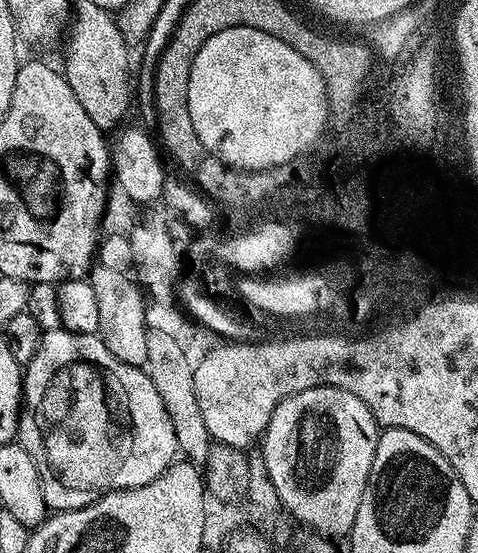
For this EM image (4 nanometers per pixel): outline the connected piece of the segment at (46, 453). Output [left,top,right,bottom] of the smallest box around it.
[18,329,178,512]

